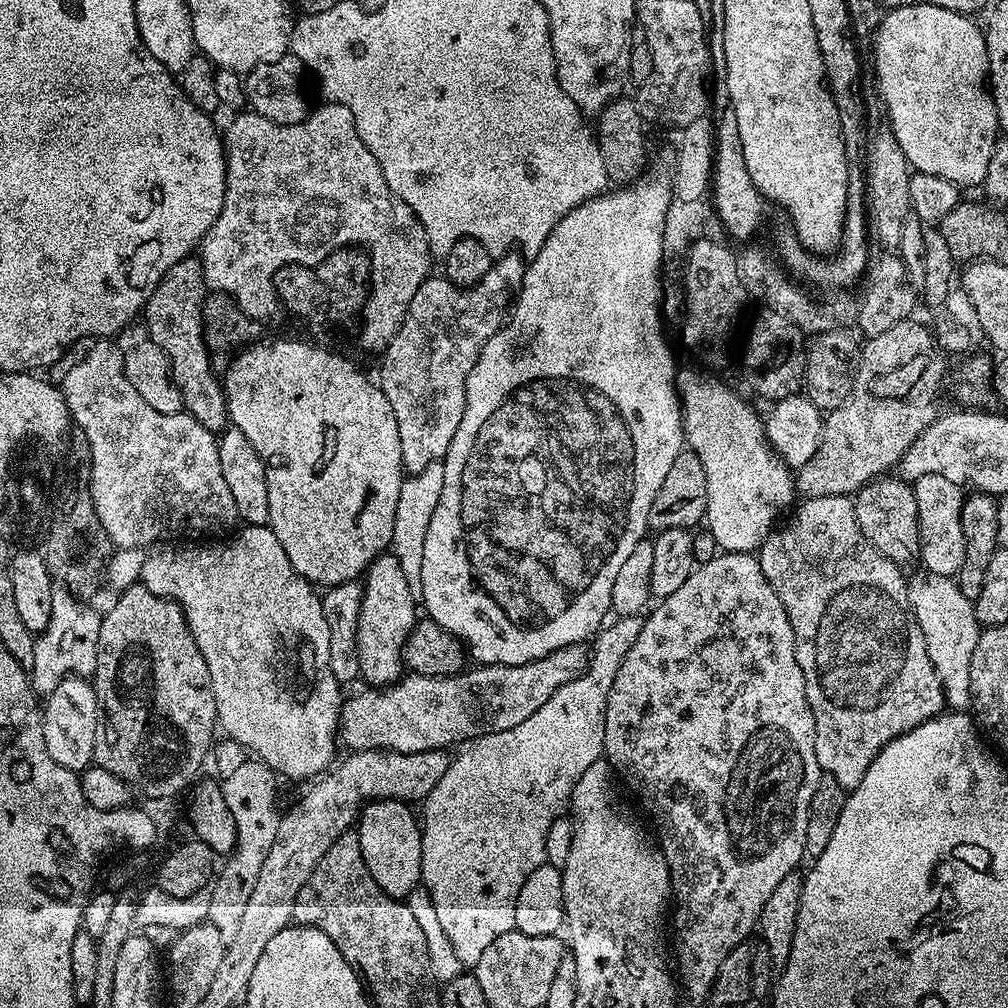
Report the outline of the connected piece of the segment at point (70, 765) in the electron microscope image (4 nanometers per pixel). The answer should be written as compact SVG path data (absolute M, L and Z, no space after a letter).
M75 675L68 676L53 686L48 701L43 701L42 715L46 750L50 758L54 758L58 766L66 766L66 770L80 774L93 763L96 729L102 723L102 713L100 704L96 701L93 681L83 675Z

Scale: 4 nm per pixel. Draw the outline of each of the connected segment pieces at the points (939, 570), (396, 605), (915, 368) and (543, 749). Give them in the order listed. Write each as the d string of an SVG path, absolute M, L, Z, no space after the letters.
M925 474L913 484L914 498L918 502L918 526L920 527L920 554L919 563L924 563L923 571L933 576L955 577L962 566L962 558L966 552L966 542L962 538L962 506L965 493L962 488L940 474Z
M393 554L378 557L368 567L362 587L364 597L356 627L356 657L360 676L368 686L391 686L402 676L404 643L418 619L418 600L399 566L398 558Z
M909 318L890 326L890 330L882 330L882 334L871 337L867 343L864 357L856 368L856 374L851 377L852 391L840 406L824 416L818 450L795 473L797 493L805 497L852 496L865 484L883 477L887 468L899 465L902 454L910 450L912 443L936 421L941 411L940 391L944 388L949 357L929 329L927 332L916 318Z
M639 615L622 616L613 619L613 621L612 625L609 623L595 633L590 644L588 666L584 669L582 675L570 682L566 682L566 686L554 690L554 694L550 694L550 698L546 698L546 702L542 702L542 706L538 706L538 710L534 710L534 714L530 714L530 718L526 718L526 722L518 722L518 726L514 726L510 730L488 732L484 736L476 736L467 741L459 749L461 752L449 759L446 774L442 774L442 778L436 783L434 790L430 790L430 794L425 796L422 801L424 816L422 812L422 831L420 834L422 866L420 867L420 878L422 885L429 892L430 898L433 899L434 911L438 914L439 923L446 932L451 946L454 946L454 953L461 959L464 966L475 966L478 958L482 958L482 953L486 950L486 946L490 946L490 942L494 942L494 938L515 929L514 906L518 898L518 890L522 886L522 882L526 882L526 878L535 868L546 863L544 851L546 850L546 834L550 834L550 826L559 816L565 815L569 811L572 802L572 791L578 782L578 778L582 778L582 773L586 770L586 766L590 766L590 762L599 760L604 756L604 715L608 705L608 695L614 686L614 678L618 674L630 646L638 638L638 634L644 625L644 621Z

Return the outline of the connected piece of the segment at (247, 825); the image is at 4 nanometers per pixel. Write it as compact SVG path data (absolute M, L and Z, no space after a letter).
M255 758L245 760L240 764L233 773L221 779L220 789L226 801L226 806L230 809L230 814L234 817L236 828L236 847L227 857L228 862L225 864L221 874L213 881L212 899L210 901L210 910L207 919L209 923L219 931L219 934L225 942L234 938L238 931L239 922L246 910L247 903L250 902L251 891L258 880L258 873L262 868L262 862L265 861L266 854L269 853L270 847L274 844L274 838L277 837L278 826L280 825L281 813L276 808L276 780L277 773L267 764L260 762Z

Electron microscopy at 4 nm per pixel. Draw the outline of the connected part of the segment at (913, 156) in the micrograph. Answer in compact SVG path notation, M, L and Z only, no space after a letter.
M922 2L918 6L898 6L883 13L872 48L876 67L876 88L888 111L887 127L898 138L902 154L915 171L938 174L951 184L983 185L986 165L998 135L996 107L988 83L988 51L984 28L976 25L971 15Z

